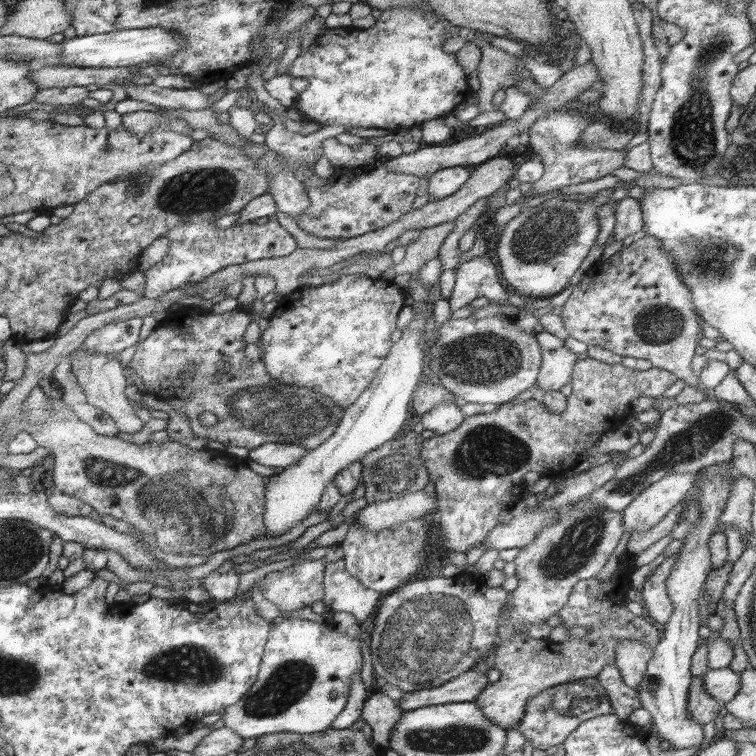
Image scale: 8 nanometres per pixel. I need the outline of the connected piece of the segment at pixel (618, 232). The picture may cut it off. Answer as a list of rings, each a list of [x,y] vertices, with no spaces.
[[[626,197],[615,201],[614,214],[616,218],[613,228],[614,241],[642,234],[644,221],[638,200]]]

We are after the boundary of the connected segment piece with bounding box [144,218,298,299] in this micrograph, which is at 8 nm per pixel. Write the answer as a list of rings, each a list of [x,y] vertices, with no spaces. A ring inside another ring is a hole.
[[[213,218],[194,224],[181,224],[167,232],[164,237],[170,241],[168,252],[163,256],[161,262],[157,262],[145,271],[146,289],[144,294],[146,298],[162,298],[167,292],[182,284],[202,282],[217,270],[227,266],[288,256],[298,248],[294,237],[277,220],[269,220],[263,225],[258,225],[253,221],[238,222],[224,230],[216,227],[214,222],[217,219]]]

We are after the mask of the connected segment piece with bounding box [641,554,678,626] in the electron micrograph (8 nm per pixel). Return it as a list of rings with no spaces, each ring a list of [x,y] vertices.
[[[678,554],[667,557],[660,566],[654,571],[654,576],[644,582],[642,588],[642,598],[644,599],[644,608],[654,622],[659,622],[661,626],[665,625],[670,618],[674,605],[671,597],[668,596],[667,580],[670,578],[670,572],[678,560]]]

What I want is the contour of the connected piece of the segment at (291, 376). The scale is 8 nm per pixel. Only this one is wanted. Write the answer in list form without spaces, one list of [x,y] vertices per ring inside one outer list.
[[[358,273],[340,276],[337,280],[319,286],[297,286],[292,294],[284,296],[279,303],[268,321],[263,323],[263,331],[258,340],[264,346],[265,354],[260,359],[267,366],[270,376],[284,384],[321,392],[344,409],[354,404],[363,391],[367,390],[378,374],[380,363],[387,359],[388,350],[393,345],[390,336],[396,330],[398,312],[406,304],[404,294],[396,283]]]

